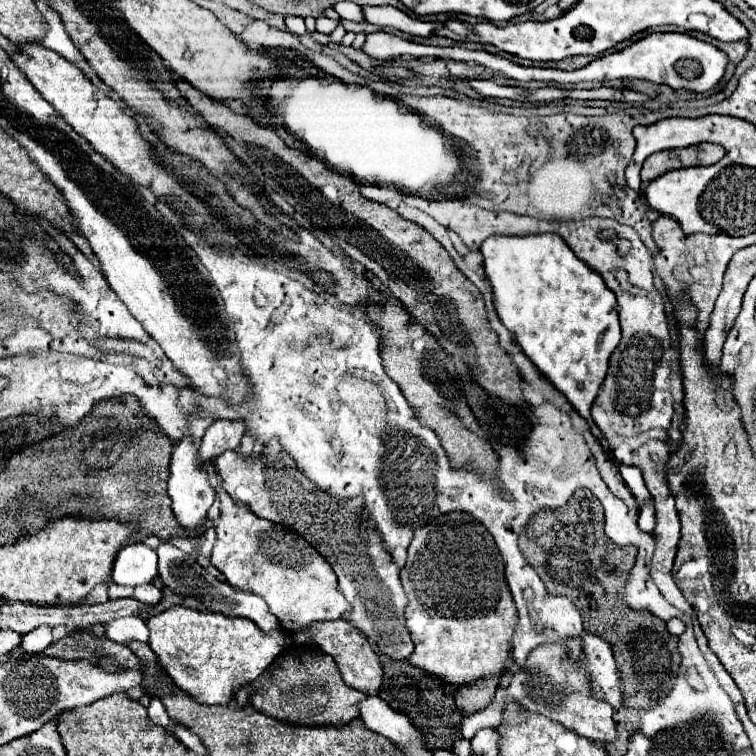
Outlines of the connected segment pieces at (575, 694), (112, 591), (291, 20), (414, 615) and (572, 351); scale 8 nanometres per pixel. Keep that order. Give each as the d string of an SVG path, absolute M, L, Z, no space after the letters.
M565 640L559 644L545 644L535 648L535 652L529 656L527 668L513 674L511 682L505 688L499 688L495 692L493 702L477 714L471 714L463 718L461 736L465 740L471 740L473 734L481 728L495 728L501 722L501 710L505 708L505 702L513 698L521 706L525 706L531 712L543 714L555 722L561 722L565 728L577 732L579 736L585 736L593 742L611 742L615 740L615 722L613 722L613 710L607 702L599 702L591 696L589 682L585 678L585 670L579 664L579 640Z
M111 584L109 586L109 598L117 600L117 598L129 598L133 594L131 586L119 586L119 584Z
M285 16L285 24L293 34L305 34L305 22L299 16Z
M451 512L415 530L407 564L401 570L407 594L407 630L415 642L409 662L427 674L457 686L485 678L511 676L515 604L511 600L503 560L491 534L471 516Z
M557 234L491 236L481 244L481 254L485 276L493 286L493 304L499 320L509 332L513 332L515 342L539 368L539 372L547 376L547 380L589 422L591 432L595 436L601 436L595 422L591 420L589 410L599 392L599 386L605 380L609 356L617 348L621 338L615 294L607 290L603 278L587 264L583 264Z

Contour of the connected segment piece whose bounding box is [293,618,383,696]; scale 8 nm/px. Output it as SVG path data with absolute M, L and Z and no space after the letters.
M341 618L341 620L335 620L335 622L315 624L315 626L307 628L305 632L295 634L293 638L299 644L305 644L309 640L317 642L323 652L327 652L329 656L335 658L335 662L337 662L337 666L341 670L341 676L345 680L345 684L349 684L351 688L361 690L361 692L367 692L369 696L375 696L379 692L379 688L383 684L383 668L381 668L379 656L375 654L371 642L355 626L351 626L347 620Z

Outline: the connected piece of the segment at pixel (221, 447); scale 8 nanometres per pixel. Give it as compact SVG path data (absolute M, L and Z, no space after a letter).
M215 420L207 430L199 446L199 464L205 464L209 458L217 458L227 450L237 450L243 436L243 424L231 420Z

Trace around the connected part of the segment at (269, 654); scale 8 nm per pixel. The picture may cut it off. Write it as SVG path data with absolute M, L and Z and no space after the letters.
M173 606L151 616L147 626L151 632L149 646L157 654L161 668L171 676L177 688L199 704L229 704L235 692L255 682L287 644L281 630L263 632L247 618L227 618L185 606Z

